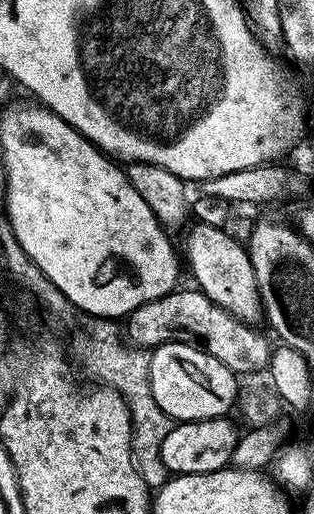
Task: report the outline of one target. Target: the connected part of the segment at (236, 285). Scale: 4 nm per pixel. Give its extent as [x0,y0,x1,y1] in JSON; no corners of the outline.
[184,221,264,325]

